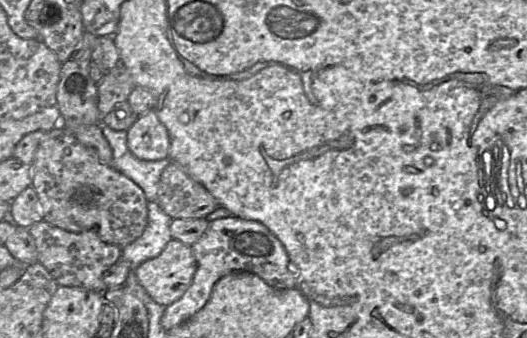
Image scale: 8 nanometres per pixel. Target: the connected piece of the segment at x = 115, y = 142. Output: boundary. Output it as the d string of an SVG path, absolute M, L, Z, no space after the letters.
M101 125L102 133L109 142L113 159L111 167L134 181L144 192L147 201L154 202L163 170L171 163L170 158L156 161L140 160L127 146L127 131L113 130Z

